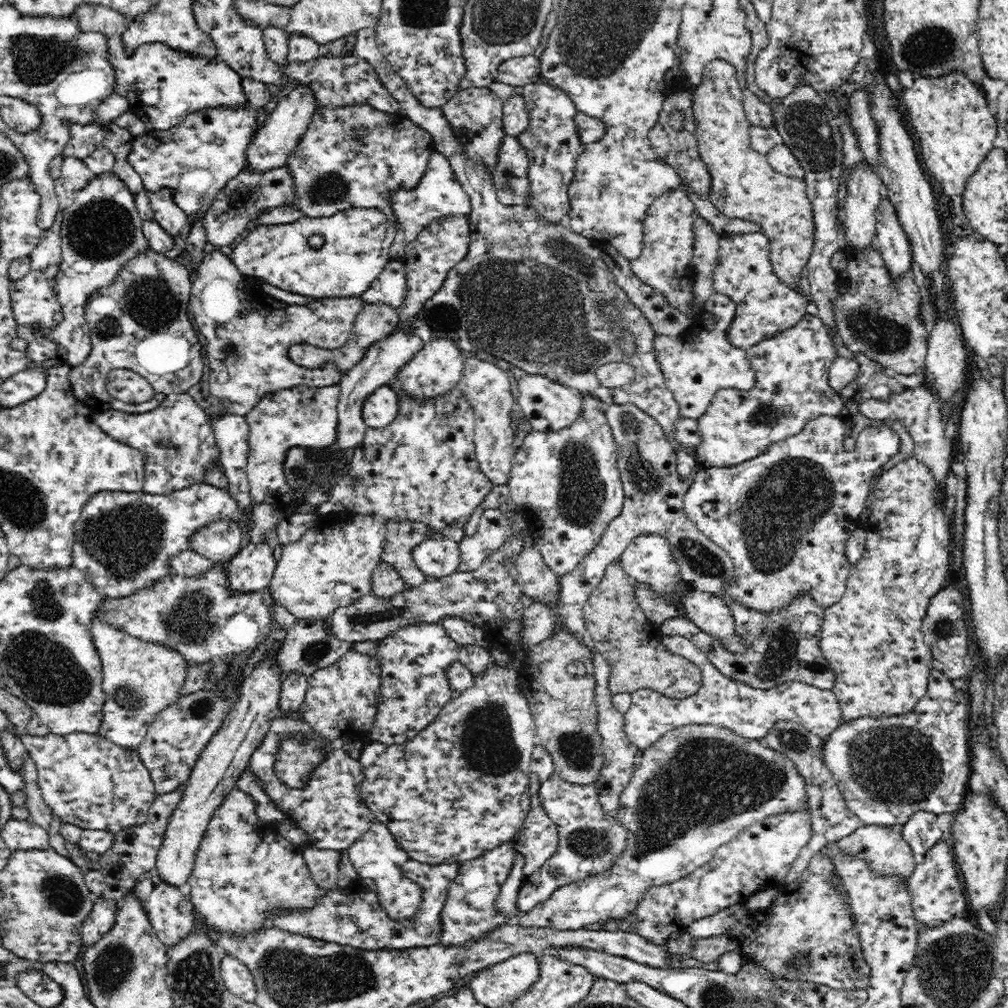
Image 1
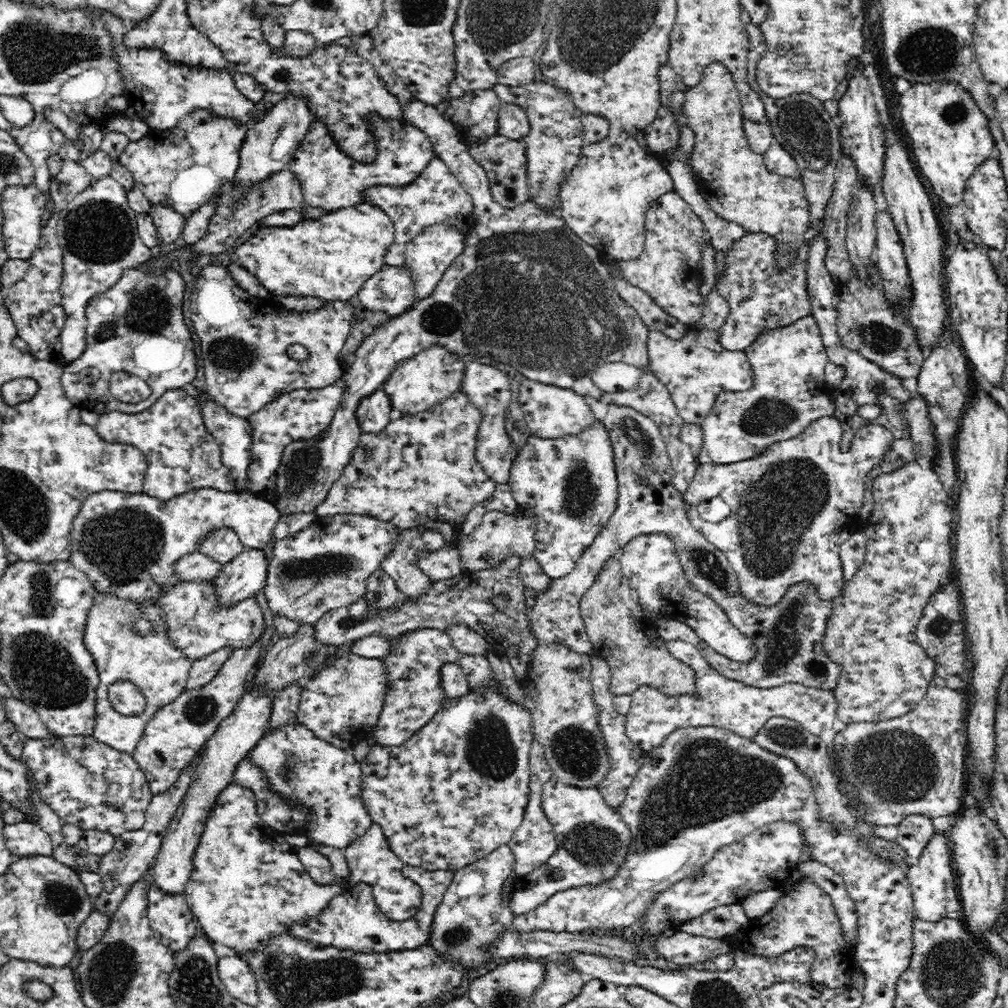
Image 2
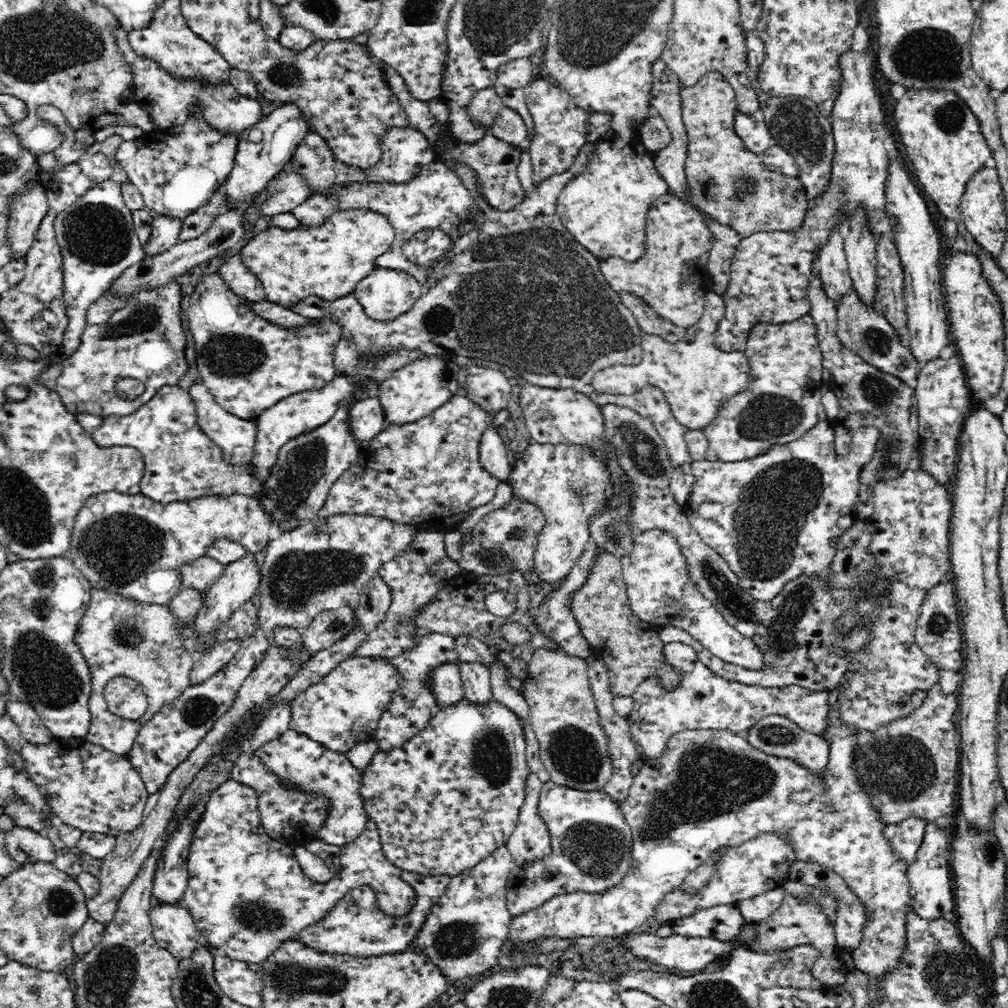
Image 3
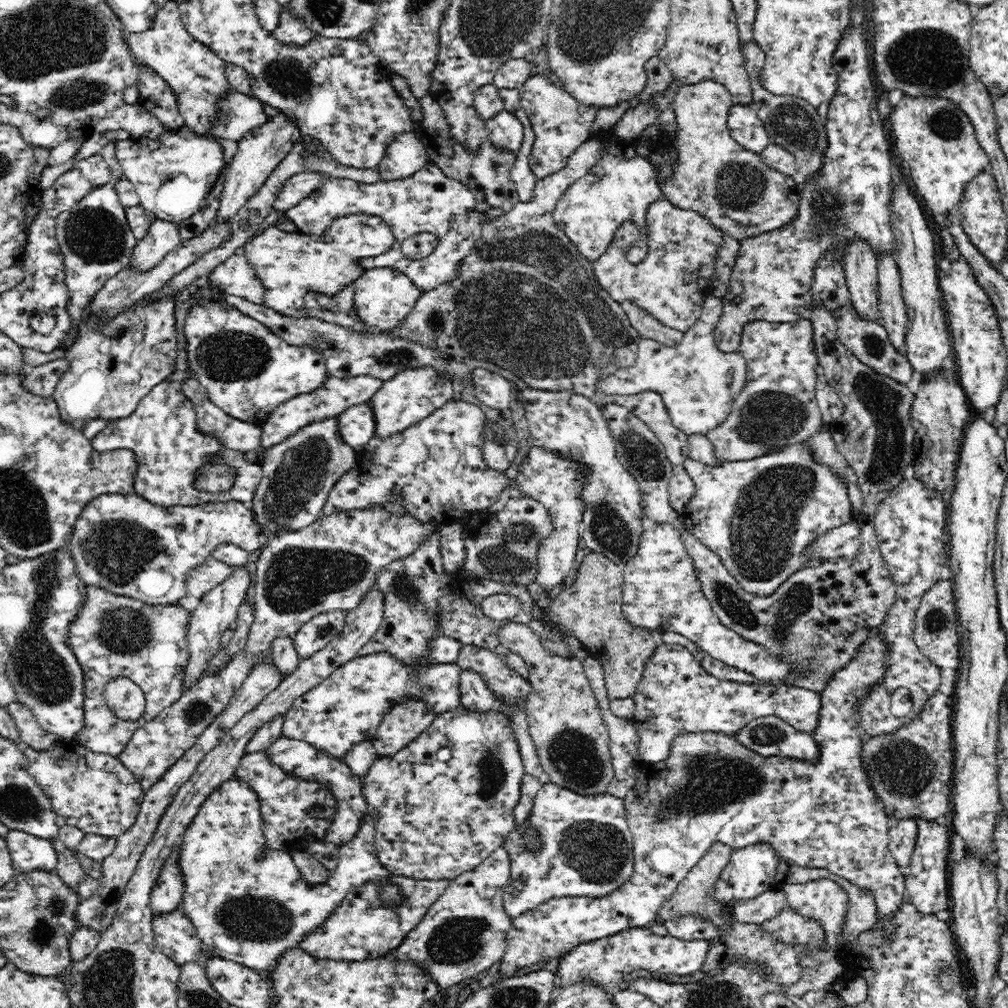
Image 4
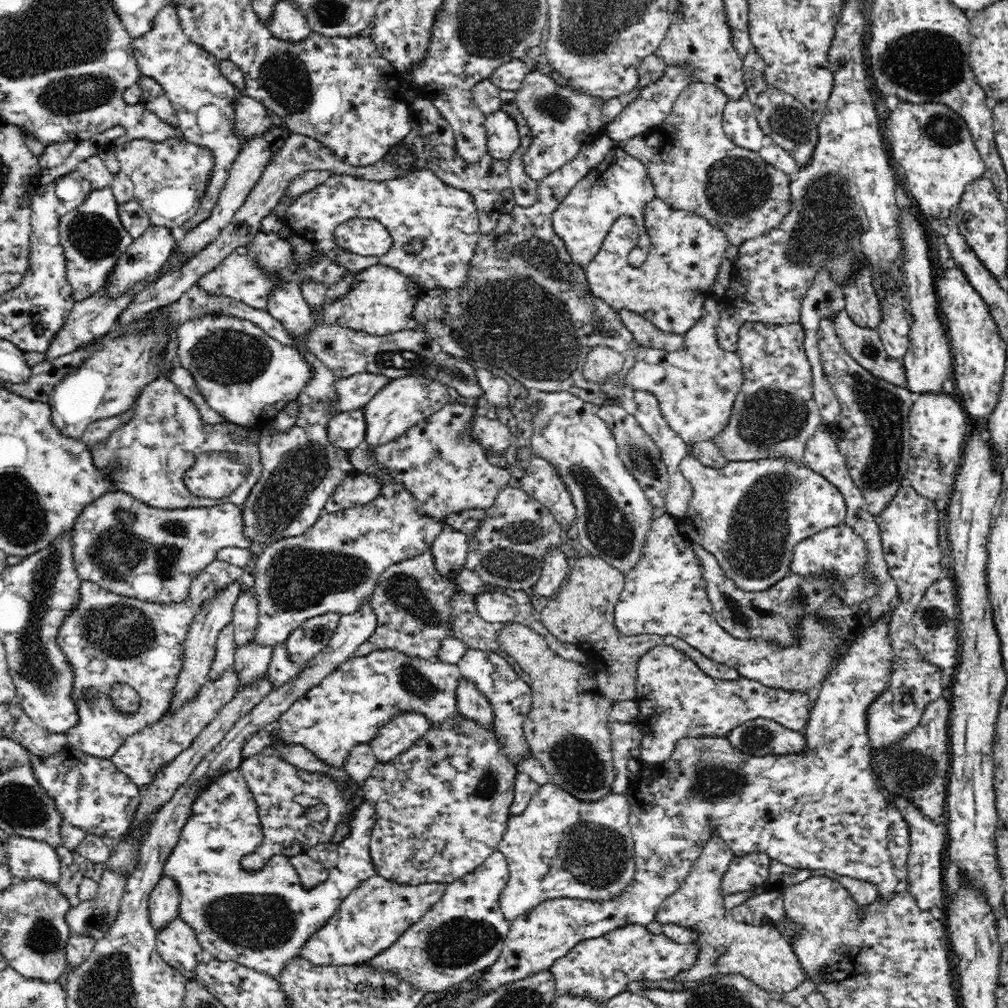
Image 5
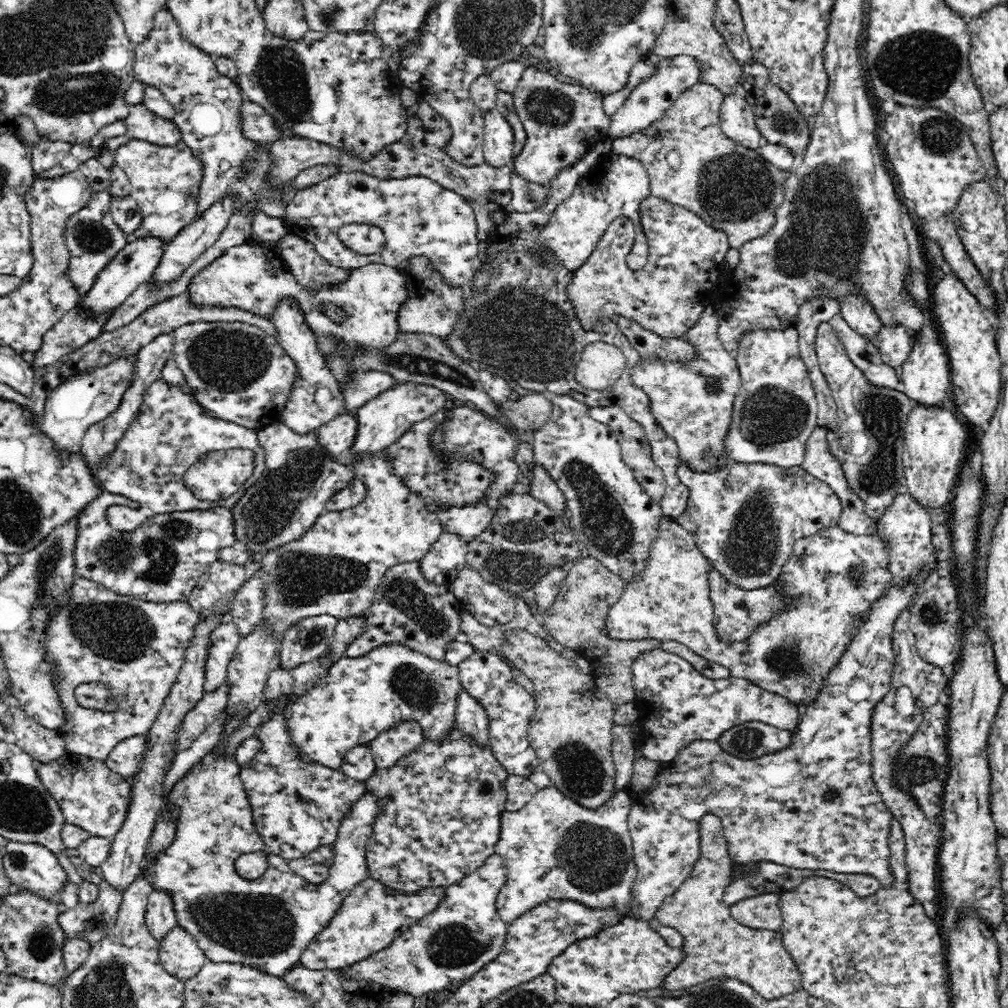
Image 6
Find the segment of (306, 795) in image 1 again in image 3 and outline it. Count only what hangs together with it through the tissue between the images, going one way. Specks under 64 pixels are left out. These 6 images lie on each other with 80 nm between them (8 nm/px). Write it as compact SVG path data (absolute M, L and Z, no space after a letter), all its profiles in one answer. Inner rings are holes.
M288 727L278 737L254 749L254 758L278 779L284 790L298 791L298 794L310 795L314 799L326 799L329 810L323 825L318 826L315 838L326 844L345 847L366 830L370 819L361 795L362 771L346 753L330 749L300 729Z

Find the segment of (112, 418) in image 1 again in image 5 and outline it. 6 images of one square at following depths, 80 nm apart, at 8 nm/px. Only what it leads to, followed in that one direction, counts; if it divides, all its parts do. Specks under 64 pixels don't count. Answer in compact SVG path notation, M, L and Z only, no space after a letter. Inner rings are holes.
M160 378L141 392L132 410L132 416L128 420L122 420L119 428L102 442L94 444L91 451L96 456L96 463L100 465L110 461L112 457L120 457L126 463L122 490L156 508L210 507L230 502L244 506L254 485L262 478L263 466L259 446L242 445L234 441L238 435L228 433L226 425L206 427L199 420L196 405L181 393L178 385L174 381ZM212 452L230 452L242 467L246 467L242 483L222 498L198 496L186 484L189 468L197 463L200 455Z

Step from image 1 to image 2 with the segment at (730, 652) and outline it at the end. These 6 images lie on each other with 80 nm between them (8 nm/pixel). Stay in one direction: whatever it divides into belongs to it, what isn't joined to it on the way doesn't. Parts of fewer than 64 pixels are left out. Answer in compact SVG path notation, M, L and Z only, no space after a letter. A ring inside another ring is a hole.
M608 405L603 423L614 445L620 493L618 508L594 542L577 560L576 568L570 574L554 579L547 593L540 594L528 604L526 616L532 639L538 643L561 640L578 652L593 654L594 643L588 636L580 608L582 598L597 581L606 562L624 552L633 538L658 533L671 539L674 553L682 565L684 578L694 590L708 594L727 612L735 628L752 640L755 650L750 660L732 660L709 646L688 624L671 616L655 620L662 639L681 639L694 644L706 662L721 676L738 680L753 688L768 689L796 682L833 691L838 685L838 665L826 656L821 642L826 618L834 602L818 599L814 587L806 583L790 588L776 606L756 606L742 599L738 595L735 570L726 553L698 532L687 516L683 491L674 484L673 460L660 427L635 408L618 405Z

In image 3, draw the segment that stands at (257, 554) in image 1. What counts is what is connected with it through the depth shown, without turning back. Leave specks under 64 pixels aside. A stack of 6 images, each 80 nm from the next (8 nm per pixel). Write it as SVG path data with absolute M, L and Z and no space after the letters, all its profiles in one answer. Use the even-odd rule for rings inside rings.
M249 551L244 556L238 557L238 560L224 565L218 580L215 580L214 584L208 588L208 595L205 596L206 608L204 608L204 614L197 620L197 628L206 635L212 632L216 624L226 620L226 616L230 616L230 612L259 592L261 582L262 573L260 564L256 560L256 552Z

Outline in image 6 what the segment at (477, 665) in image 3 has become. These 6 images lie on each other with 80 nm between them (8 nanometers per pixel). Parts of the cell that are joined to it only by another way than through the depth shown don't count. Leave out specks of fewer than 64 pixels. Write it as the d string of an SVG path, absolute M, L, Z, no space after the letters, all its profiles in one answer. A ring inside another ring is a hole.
M464 686L457 699L455 723L460 728L465 728L480 743L489 740L490 715L484 705L466 691Z

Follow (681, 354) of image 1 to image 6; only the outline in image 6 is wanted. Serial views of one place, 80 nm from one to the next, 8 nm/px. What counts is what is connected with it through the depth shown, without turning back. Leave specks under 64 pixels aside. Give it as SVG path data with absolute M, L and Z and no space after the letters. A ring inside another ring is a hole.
M706 305L697 323L683 335L685 342L692 347L692 358L688 360L670 360L661 356L640 356L631 368L630 382L642 388L651 399L653 413L664 430L673 436L681 450L681 460L691 464L692 468L712 469L713 466L702 457L706 448L718 456L722 453L722 440L728 432L733 413L733 404L742 384L740 367L737 359L732 358L718 339L719 318L715 305Z

